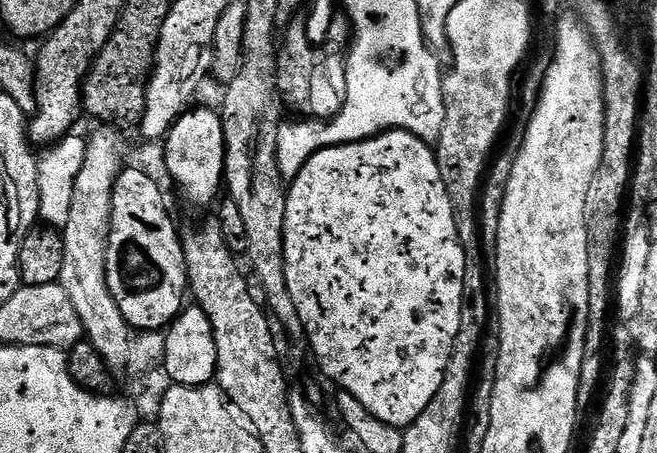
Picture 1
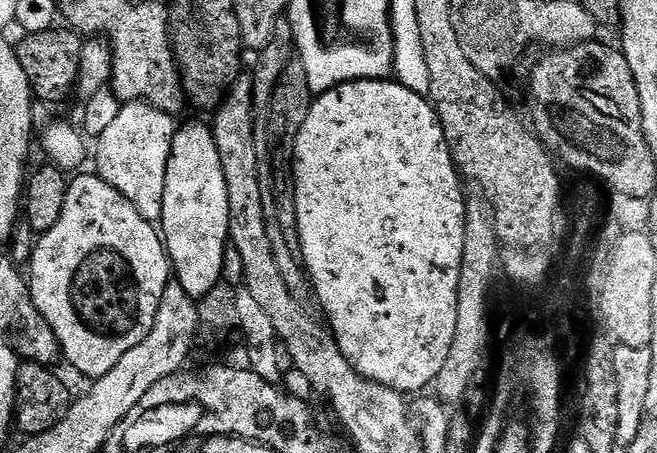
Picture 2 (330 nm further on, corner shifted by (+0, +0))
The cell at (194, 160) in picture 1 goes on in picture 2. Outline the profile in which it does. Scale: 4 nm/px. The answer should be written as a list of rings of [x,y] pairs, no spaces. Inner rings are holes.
[[[183,124],[177,127],[172,145],[170,146],[170,158],[166,166],[166,190],[164,191],[164,201],[162,202],[162,214],[158,221],[159,227],[162,229],[162,239],[165,248],[168,250],[168,259],[170,261],[171,271],[174,273],[175,283],[182,286],[182,290],[186,290],[186,294],[190,294],[194,298],[204,297],[221,283],[223,274],[223,256],[227,252],[230,245],[230,190],[226,188],[226,173],[222,170],[222,158],[218,156],[218,142],[214,142],[214,134],[211,127],[205,124]]]

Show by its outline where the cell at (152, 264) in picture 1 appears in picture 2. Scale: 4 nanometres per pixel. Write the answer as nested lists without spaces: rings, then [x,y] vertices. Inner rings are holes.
[[[99,174],[91,175],[73,175],[71,177],[68,193],[66,194],[66,206],[62,206],[62,218],[58,218],[58,223],[50,226],[50,230],[43,233],[35,241],[30,261],[30,269],[32,268],[32,276],[30,272],[30,287],[34,304],[38,306],[42,318],[46,318],[46,322],[50,322],[50,330],[54,330],[54,334],[58,338],[60,350],[66,364],[68,360],[69,366],[74,371],[81,372],[82,375],[88,376],[87,378],[110,374],[110,370],[114,370],[114,366],[118,366],[118,362],[122,359],[122,354],[127,354],[130,350],[134,350],[134,346],[138,346],[138,342],[142,342],[142,338],[146,338],[146,334],[150,334],[150,330],[154,330],[154,320],[158,318],[160,303],[170,283],[168,250],[164,246],[157,225],[153,221],[142,218],[142,214],[138,212],[136,207],[118,190],[114,190],[114,186],[110,186]]]

